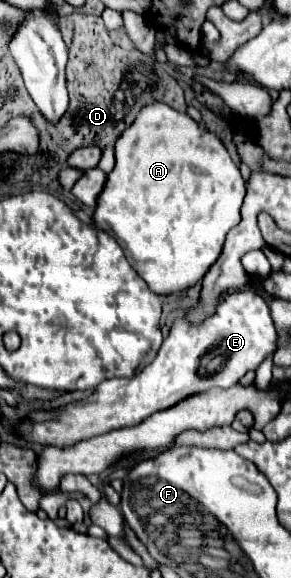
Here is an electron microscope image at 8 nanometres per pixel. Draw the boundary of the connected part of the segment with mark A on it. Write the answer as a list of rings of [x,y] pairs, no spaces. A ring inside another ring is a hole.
[[[151,103],[145,109],[141,109],[141,113],[135,117],[135,121],[117,139],[117,143],[115,143],[115,159],[117,159],[115,169],[109,173],[109,181],[105,183],[105,189],[101,191],[101,197],[97,199],[97,209],[93,213],[93,225],[99,227],[99,229],[105,229],[107,233],[111,233],[117,239],[128,262],[141,275],[141,279],[145,279],[145,283],[149,285],[149,289],[155,291],[157,295],[183,291],[183,289],[195,285],[197,281],[201,281],[203,275],[207,273],[207,269],[221,255],[227,231],[239,223],[239,219],[241,219],[239,209],[241,209],[243,199],[245,199],[243,177],[239,173],[239,167],[233,163],[233,159],[231,159],[227,147],[223,145],[223,141],[215,133],[211,133],[209,129],[205,129],[197,121],[193,121],[187,113],[179,113],[179,111],[171,109],[165,103]]]

